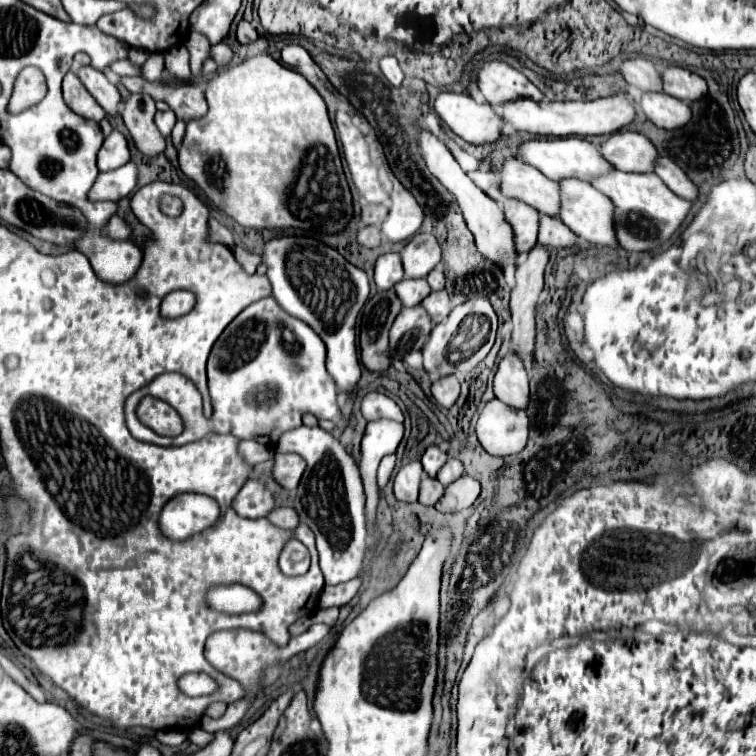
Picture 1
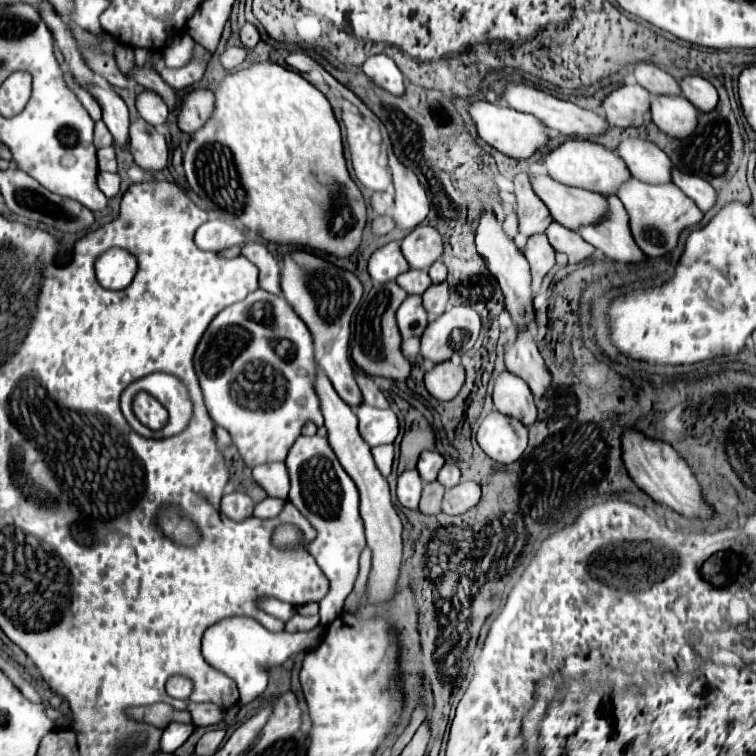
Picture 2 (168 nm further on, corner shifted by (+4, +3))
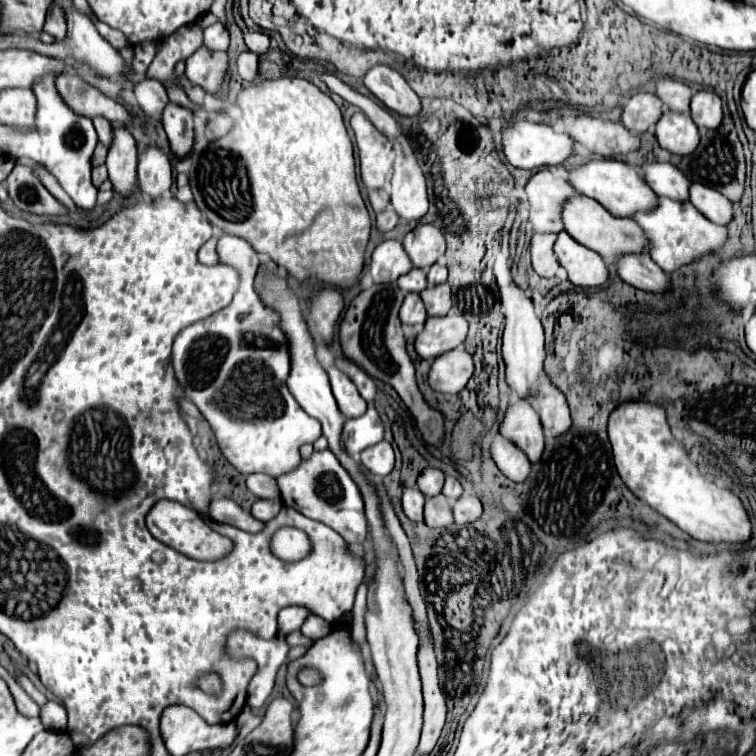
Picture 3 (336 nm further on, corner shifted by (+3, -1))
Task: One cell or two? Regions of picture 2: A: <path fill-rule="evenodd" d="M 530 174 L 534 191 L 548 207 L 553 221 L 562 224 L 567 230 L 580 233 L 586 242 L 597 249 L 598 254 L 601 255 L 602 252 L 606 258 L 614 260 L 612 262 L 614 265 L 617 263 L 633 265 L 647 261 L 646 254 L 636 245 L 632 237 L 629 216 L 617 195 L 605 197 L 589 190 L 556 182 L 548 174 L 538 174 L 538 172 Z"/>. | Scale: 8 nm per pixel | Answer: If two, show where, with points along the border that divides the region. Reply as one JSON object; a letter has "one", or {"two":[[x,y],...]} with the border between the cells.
{"A":{"two":[[607,197],[607,211],[603,220],[585,225],[579,232]]}}

